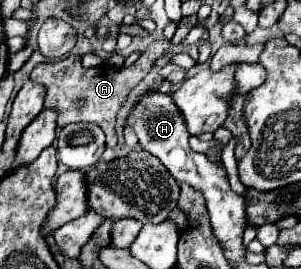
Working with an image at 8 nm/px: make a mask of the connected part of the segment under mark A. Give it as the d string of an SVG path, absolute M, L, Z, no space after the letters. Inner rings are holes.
M159 40L155 44L151 44L147 48L147 52L131 66L127 68L113 68L109 64L101 64L97 68L85 68L81 64L79 54L69 54L57 62L41 62L33 68L31 72L31 82L43 84L47 88L47 96L45 96L45 108L57 108L59 116L57 126L63 128L65 125L74 122L97 122L106 136L106 147L113 147L117 142L117 134L115 134L115 116L117 110L121 108L121 104L125 102L125 96L131 92L131 88L145 78L147 70L151 68L151 64L155 62L155 58L159 58L161 54L165 54L169 50L169 42L167 40ZM83 98L85 106L79 110L75 108L75 100Z

